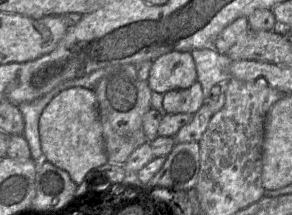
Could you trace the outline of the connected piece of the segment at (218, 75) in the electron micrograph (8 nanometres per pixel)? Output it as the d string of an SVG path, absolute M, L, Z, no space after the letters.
M212 47L196 49L191 54L196 66L197 82L201 84L206 102L214 85L226 84L231 79L232 60Z

